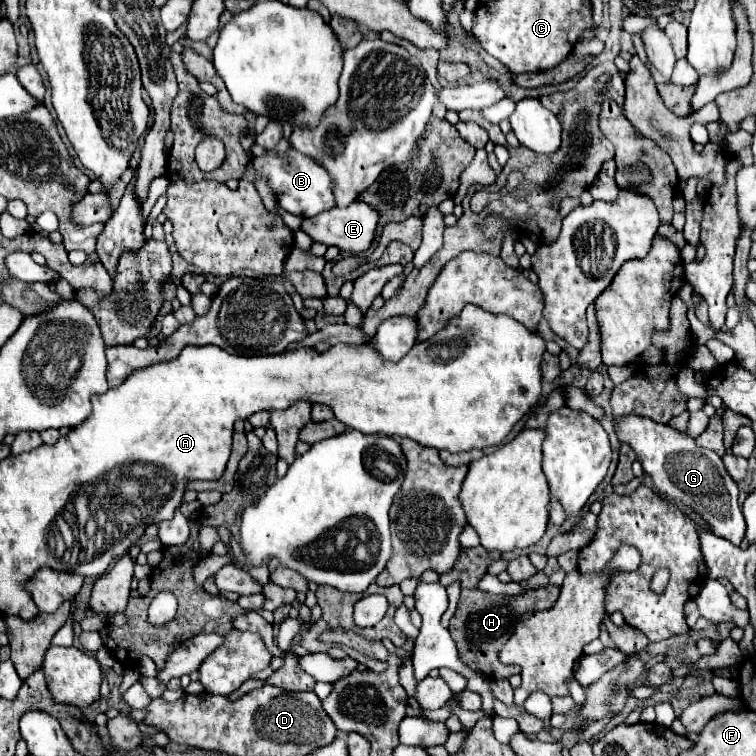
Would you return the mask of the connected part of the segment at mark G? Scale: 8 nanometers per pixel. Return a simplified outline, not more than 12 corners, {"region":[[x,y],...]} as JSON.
{"region":[[644,416],[614,430],[660,496],[742,544],[738,488],[720,456]]}

